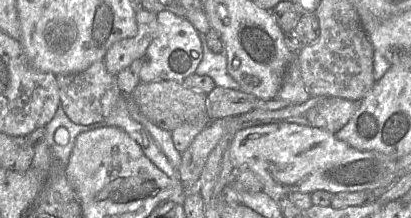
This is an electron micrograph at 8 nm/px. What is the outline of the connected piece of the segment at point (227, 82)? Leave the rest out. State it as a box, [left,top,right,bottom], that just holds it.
[195,32,242,90]

